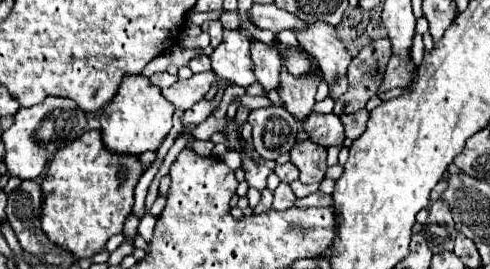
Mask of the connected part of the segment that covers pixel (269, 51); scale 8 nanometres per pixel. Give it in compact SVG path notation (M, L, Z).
M252 39L250 41L250 55L252 55L252 61L256 65L256 79L258 83L270 91L270 89L276 89L278 83L280 83L280 55L276 53L276 49L272 49L272 45L266 45L258 39Z

